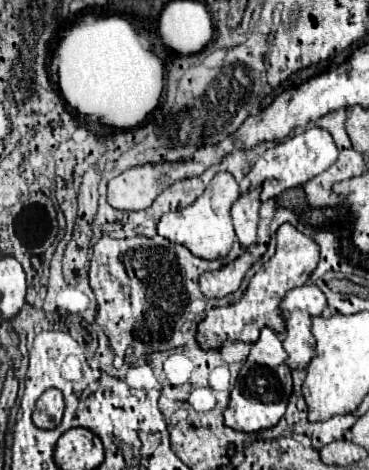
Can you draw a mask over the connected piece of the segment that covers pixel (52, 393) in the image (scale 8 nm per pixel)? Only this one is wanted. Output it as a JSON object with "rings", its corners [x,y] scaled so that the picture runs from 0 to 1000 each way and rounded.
{"rings":[[[130,828],[98,853],[87,896],[103,913],[146,913],[163,904],[173,879],[173,840],[157,828]]]}

